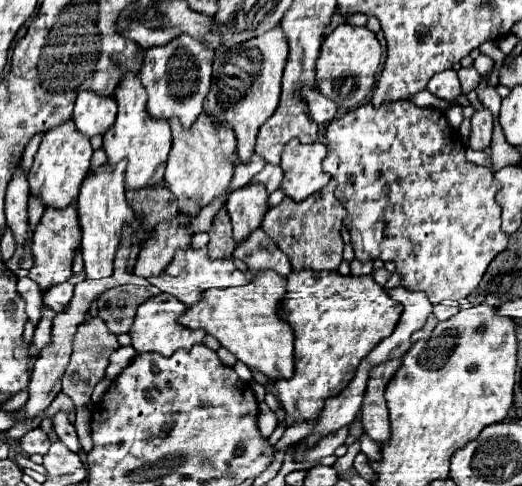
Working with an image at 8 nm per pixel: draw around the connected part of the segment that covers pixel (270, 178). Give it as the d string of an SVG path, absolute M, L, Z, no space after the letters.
M267 165L259 175L255 175L253 183L263 183L263 185L267 187L267 191L273 193L275 189L279 189L281 179L283 179L281 167L277 167L277 165Z

